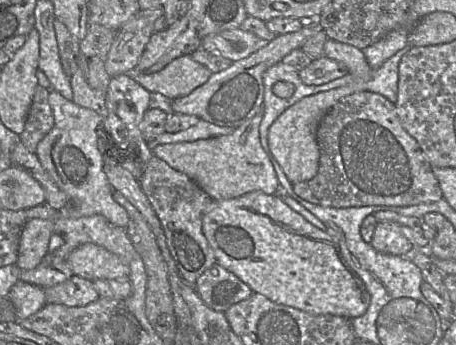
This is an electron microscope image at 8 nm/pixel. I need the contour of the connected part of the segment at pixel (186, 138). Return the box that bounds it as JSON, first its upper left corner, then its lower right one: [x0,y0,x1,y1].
[149,119,237,150]

